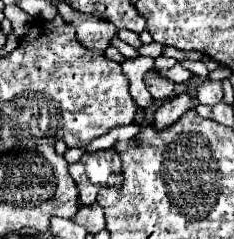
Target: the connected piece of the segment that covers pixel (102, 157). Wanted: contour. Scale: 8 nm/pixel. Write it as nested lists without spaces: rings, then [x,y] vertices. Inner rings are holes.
[[[105,149],[105,151],[95,151],[95,153],[85,153],[79,165],[85,165],[85,175],[93,185],[77,185],[79,187],[79,199],[81,193],[99,193],[101,187],[121,187],[123,185],[123,175],[121,175],[121,159],[115,149]]]

